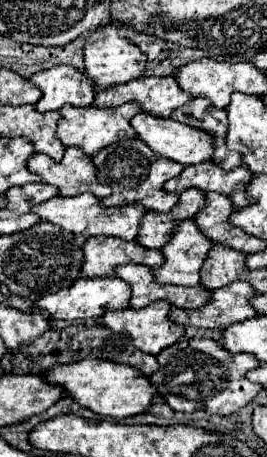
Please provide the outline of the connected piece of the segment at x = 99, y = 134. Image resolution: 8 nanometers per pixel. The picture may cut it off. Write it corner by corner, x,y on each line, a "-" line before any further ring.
128,102
128,104
122,104
118,108
94,108
94,106
76,108
76,106
64,106
60,112
62,112
62,120
58,124
58,138
62,140
62,144
76,146
84,154
92,156
92,154
100,152
102,148
110,146
112,142
116,142
120,138
136,138
136,132
130,126
130,120
138,112
142,112
142,108
136,102

